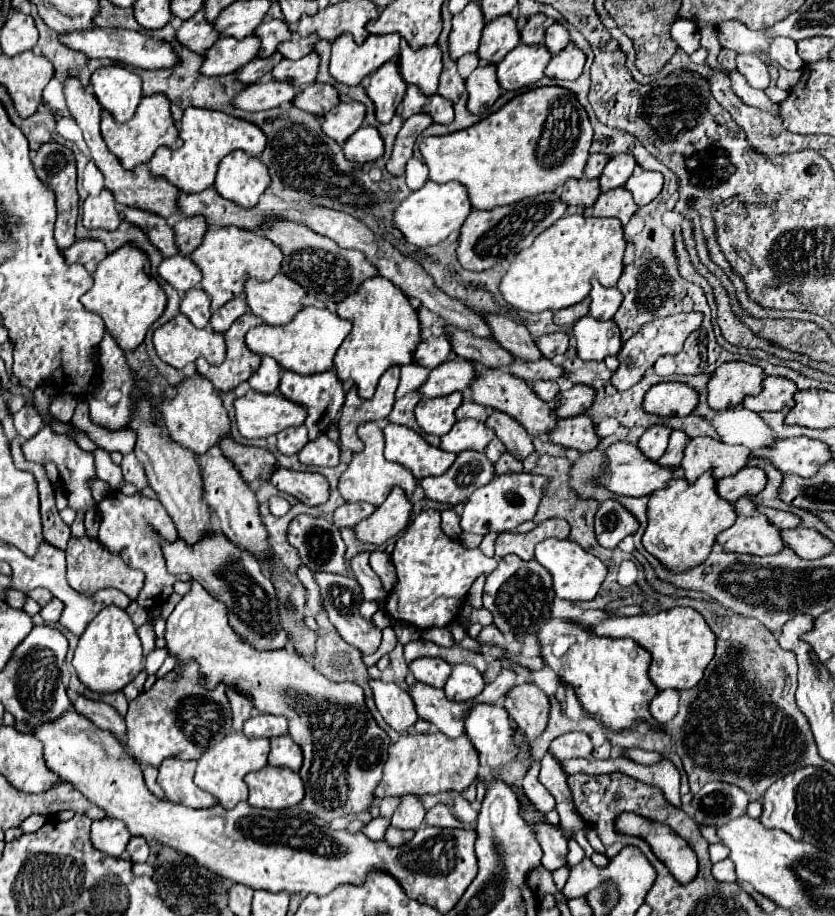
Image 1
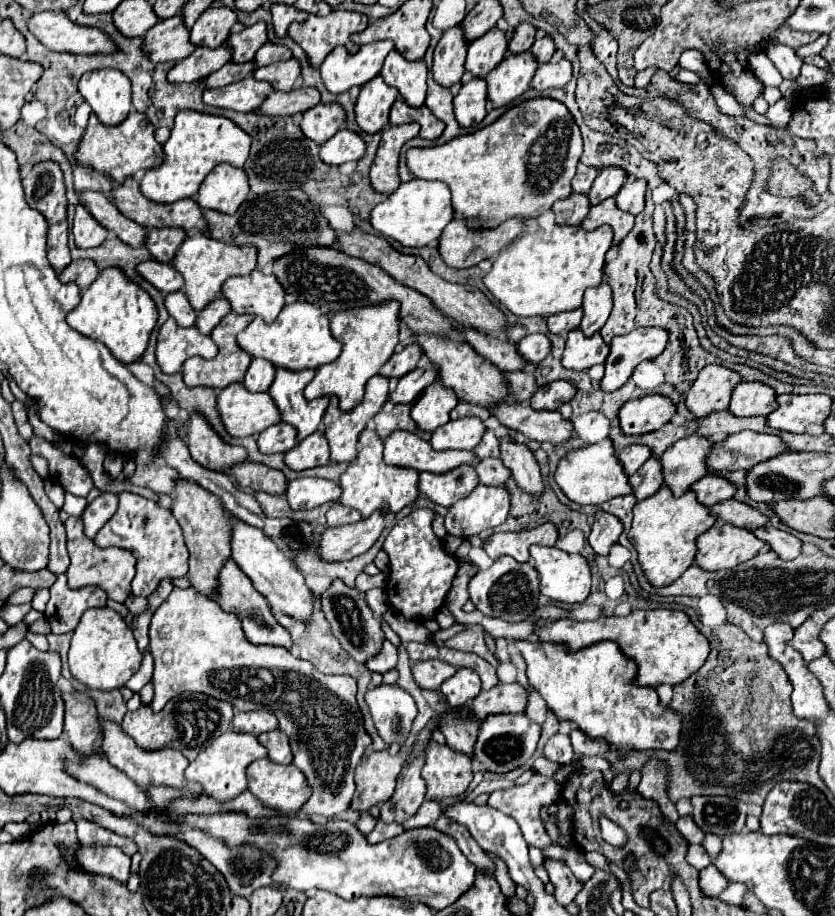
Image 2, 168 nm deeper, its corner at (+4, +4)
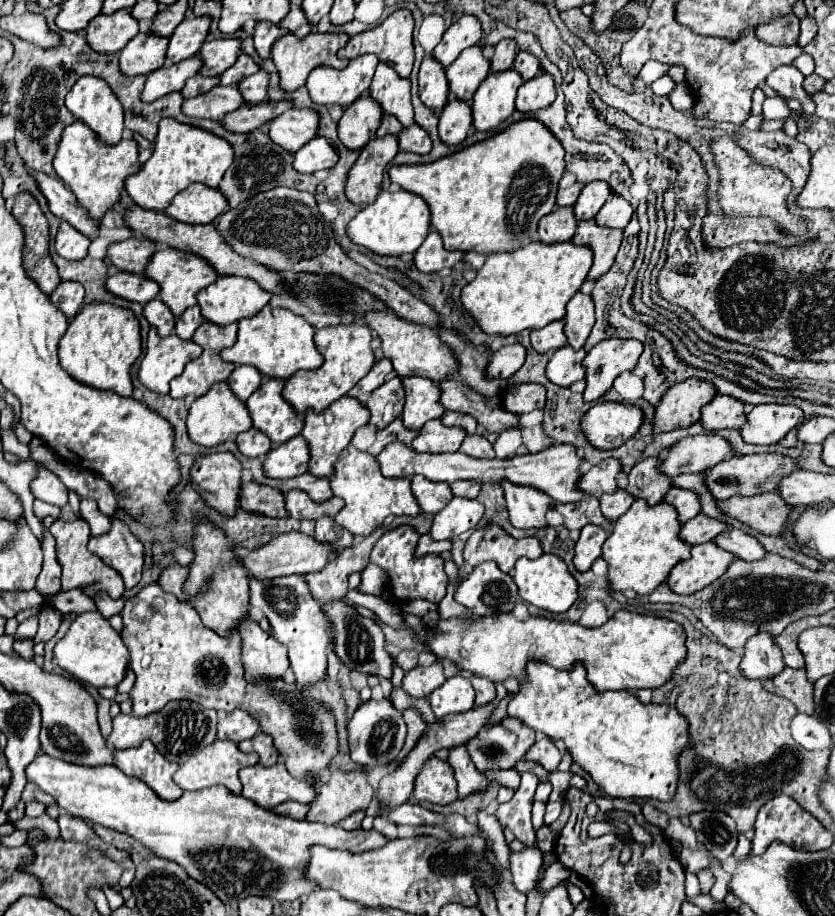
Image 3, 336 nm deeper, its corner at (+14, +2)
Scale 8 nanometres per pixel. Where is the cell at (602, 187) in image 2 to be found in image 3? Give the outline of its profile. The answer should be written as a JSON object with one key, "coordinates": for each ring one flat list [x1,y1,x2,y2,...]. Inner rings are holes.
{"coordinates":[[590,182,582,188,578,202,574,204,574,214,578,220,592,220,598,210,610,198,610,186,606,182]]}

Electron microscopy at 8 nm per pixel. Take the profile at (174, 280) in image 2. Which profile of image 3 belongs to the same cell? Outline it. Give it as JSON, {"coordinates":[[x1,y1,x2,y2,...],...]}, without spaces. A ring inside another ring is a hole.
{"coordinates":[[116,272,106,280,106,290,118,298,124,298,128,302,146,304,154,300,160,292,152,280,144,280,144,276,128,274,128,272]]}

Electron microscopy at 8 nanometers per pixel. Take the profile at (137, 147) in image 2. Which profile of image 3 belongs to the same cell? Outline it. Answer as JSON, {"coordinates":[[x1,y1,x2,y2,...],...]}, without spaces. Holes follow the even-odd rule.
{"coordinates":[[74,122,62,132,62,140,54,158,54,170,58,178,74,192,78,204,82,204,88,216,92,220,102,220,102,216,120,202,124,180,140,172,138,146,134,140,122,140,116,146,104,146,82,122]]}

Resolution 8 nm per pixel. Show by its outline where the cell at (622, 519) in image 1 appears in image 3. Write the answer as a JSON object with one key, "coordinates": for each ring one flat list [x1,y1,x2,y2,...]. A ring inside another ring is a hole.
{"coordinates":[[588,524,582,528,580,532,580,538,576,542,576,548,574,548,574,566,578,572,586,572,590,570,592,562,596,558,600,558,602,554,602,544,604,540,608,538,606,530,600,528,600,526,594,526,594,524]]}

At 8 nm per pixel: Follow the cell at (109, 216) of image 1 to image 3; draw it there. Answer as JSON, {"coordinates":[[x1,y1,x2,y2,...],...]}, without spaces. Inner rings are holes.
{"coordinates":[[60,222,60,228,58,228,58,234,56,234,56,242,54,242,54,250,66,258,66,260,82,260,88,252,88,246,90,246,90,240,76,232,70,224,64,224]]}

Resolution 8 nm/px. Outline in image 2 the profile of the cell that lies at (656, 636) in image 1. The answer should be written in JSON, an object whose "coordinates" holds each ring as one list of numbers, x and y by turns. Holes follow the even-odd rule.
{"coordinates":[[634,610,628,616,600,616,596,620,578,622,570,618,556,620,552,626,542,626,536,630,540,640,548,642,566,642,570,650,580,650,600,640,614,640,622,648,622,652,636,660,638,664,638,684,642,686,660,686,670,684,676,686,690,678,698,668,706,662,710,654,710,642,706,636,698,632,698,628,690,622,686,612,678,610],[552,634,572,634,572,636,552,636]]}

